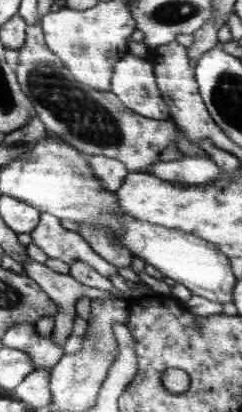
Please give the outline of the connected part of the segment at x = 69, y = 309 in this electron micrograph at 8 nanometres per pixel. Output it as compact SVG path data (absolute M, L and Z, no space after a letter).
M32 258L24 260L24 273L42 286L43 292L50 296L50 299L58 304L58 314L54 316L53 340L62 347L66 338L69 338L73 321L76 319L75 304L79 298L102 299L111 297L112 299L123 299L120 294L113 294L108 290L87 287L80 284L68 274L54 272L47 268L45 264L35 262Z

